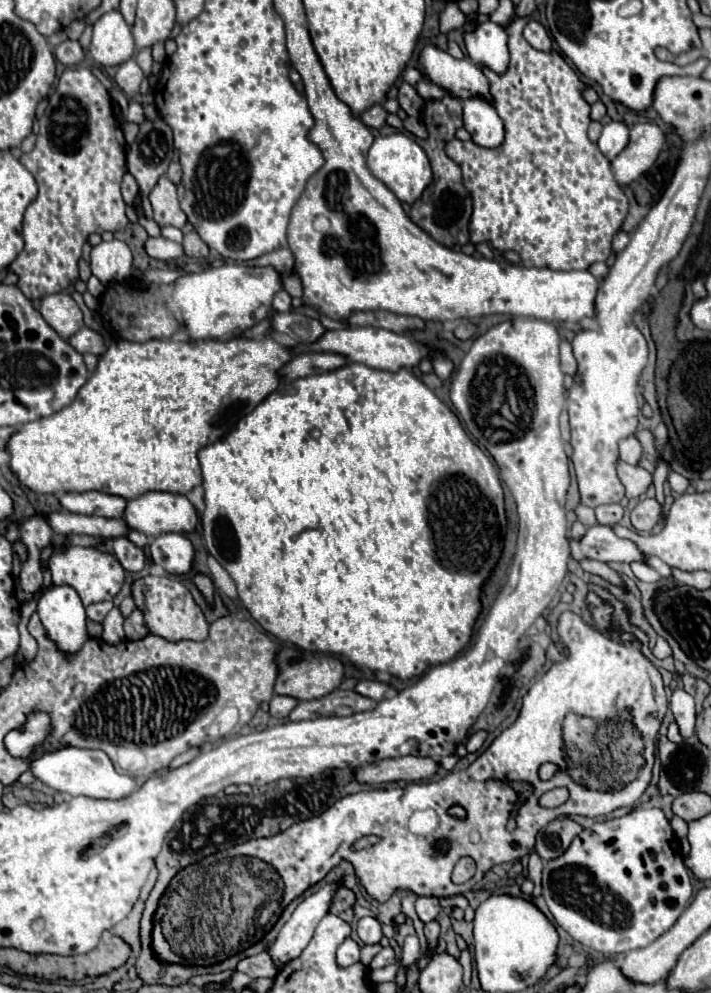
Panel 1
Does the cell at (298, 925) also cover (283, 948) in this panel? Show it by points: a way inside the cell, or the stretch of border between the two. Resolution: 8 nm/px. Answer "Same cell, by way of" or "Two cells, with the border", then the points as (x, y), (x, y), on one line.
Same cell, by way of (287, 934)

